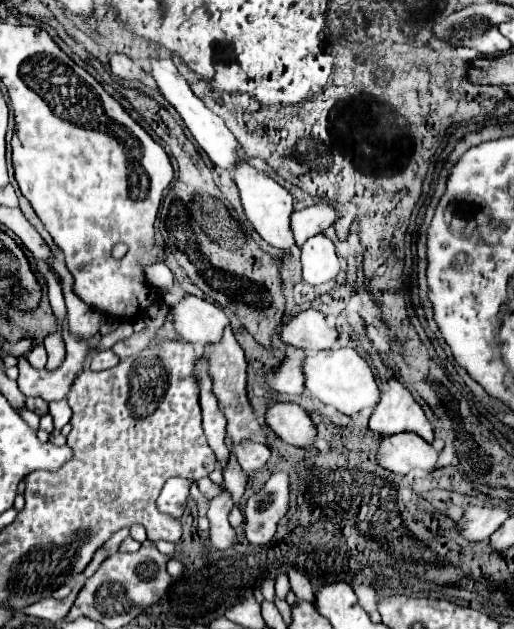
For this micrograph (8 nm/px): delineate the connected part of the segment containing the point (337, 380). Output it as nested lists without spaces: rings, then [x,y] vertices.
[[[350,347],[308,353],[302,363],[302,371],[306,375],[306,389],[318,401],[336,407],[344,415],[352,415],[364,407],[372,407],[380,399],[380,389],[374,381],[370,365]]]

